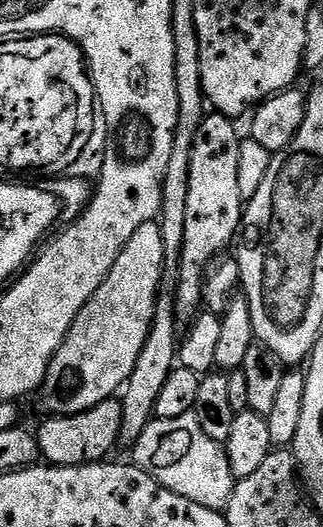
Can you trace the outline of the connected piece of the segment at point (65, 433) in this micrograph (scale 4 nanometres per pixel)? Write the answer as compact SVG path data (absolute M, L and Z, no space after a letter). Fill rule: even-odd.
M110 399L70 417L49 417L35 429L41 456L50 465L95 465L106 460L113 448L118 448L123 427L123 407L120 400Z

